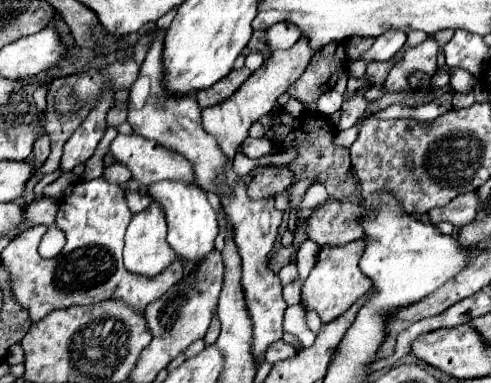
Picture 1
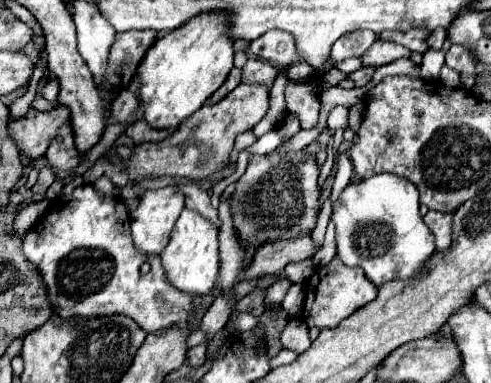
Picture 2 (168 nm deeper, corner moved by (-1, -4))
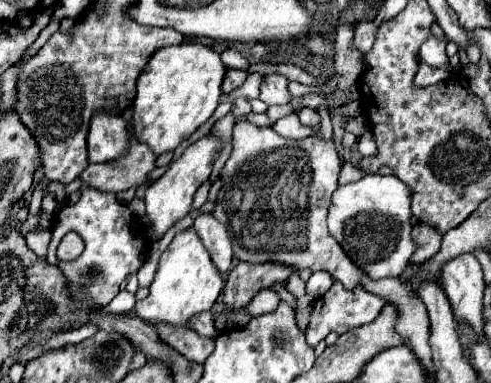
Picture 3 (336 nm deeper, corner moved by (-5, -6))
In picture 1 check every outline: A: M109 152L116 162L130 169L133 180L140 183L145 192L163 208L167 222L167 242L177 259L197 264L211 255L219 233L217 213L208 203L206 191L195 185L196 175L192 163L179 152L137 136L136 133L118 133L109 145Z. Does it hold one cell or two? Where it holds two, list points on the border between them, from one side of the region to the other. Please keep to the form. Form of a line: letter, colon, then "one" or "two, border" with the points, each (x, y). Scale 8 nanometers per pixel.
A: two, border (194, 185), (168, 179), (155, 181), (150, 186), (144, 188)

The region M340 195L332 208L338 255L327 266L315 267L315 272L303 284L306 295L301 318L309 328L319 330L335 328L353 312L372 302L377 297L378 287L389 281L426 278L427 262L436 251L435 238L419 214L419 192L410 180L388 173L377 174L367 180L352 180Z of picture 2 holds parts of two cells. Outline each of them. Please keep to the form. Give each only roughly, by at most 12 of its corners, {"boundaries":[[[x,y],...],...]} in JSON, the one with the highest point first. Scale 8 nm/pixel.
{"boundaries":[[[352,180],[336,252],[378,287],[428,276],[435,238],[410,180]],[[339,255],[303,286],[301,318],[335,328],[372,302],[378,286]]]}

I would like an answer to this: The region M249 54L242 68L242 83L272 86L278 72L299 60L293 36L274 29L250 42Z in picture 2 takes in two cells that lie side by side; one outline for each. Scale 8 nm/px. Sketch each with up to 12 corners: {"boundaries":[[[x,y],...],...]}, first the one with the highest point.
{"boundaries":[[[271,30],[250,44],[251,56],[281,70],[300,61],[293,36]],[[250,55],[242,68],[242,83],[270,87],[280,70]]]}

